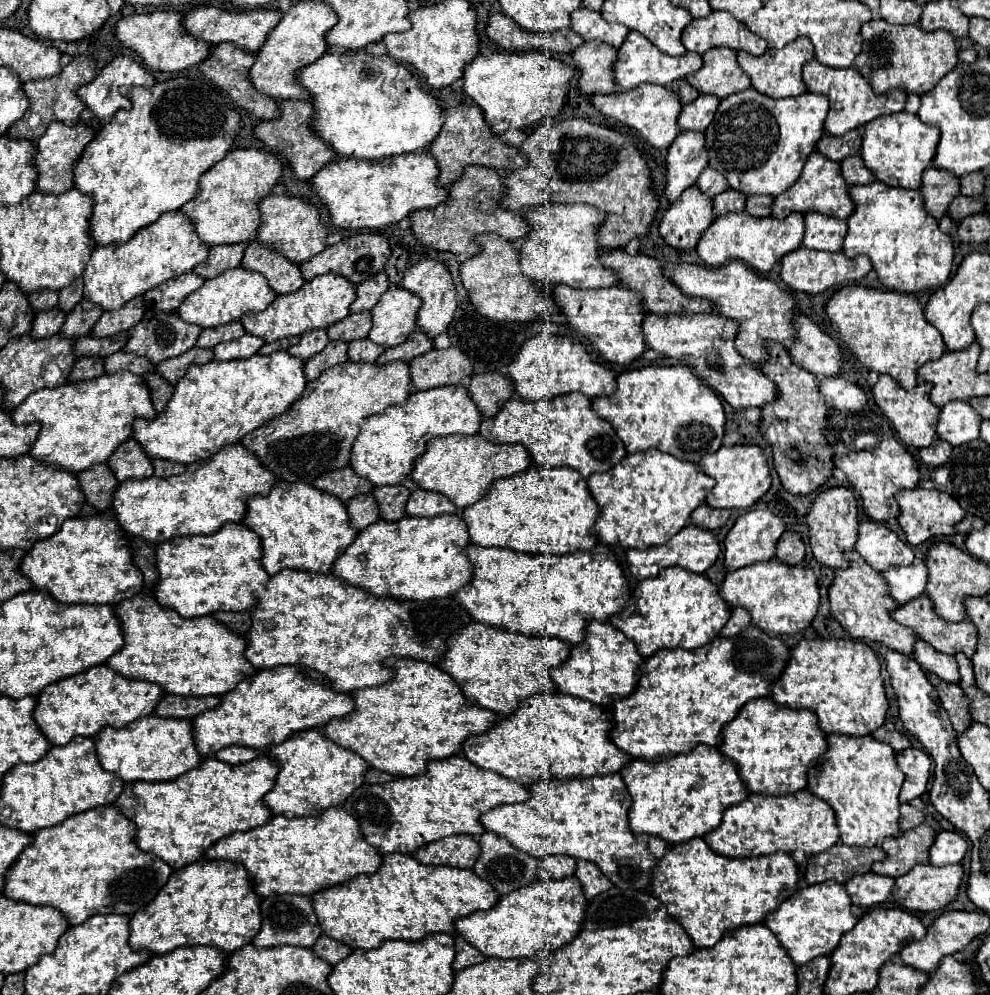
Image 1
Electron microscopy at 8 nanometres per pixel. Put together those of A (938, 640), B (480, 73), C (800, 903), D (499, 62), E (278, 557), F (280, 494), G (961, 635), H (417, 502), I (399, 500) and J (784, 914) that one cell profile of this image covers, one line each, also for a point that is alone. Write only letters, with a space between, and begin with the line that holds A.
A G
B D
C J
E F
H
I

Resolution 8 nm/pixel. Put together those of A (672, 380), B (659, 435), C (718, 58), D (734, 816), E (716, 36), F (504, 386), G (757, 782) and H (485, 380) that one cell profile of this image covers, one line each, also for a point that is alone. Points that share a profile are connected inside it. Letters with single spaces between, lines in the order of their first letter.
A B
C
D
E
F H
G

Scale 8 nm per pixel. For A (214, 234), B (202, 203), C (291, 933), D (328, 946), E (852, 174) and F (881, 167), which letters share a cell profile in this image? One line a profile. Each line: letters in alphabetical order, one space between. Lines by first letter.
A B
C
D
E
F

